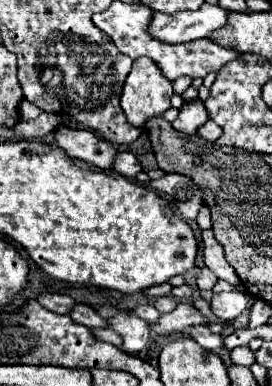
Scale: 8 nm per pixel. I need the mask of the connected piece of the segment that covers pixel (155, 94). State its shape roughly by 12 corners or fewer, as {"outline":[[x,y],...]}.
{"outline":[[148,58],[124,82],[120,106],[132,126],[170,108],[172,82]]}

